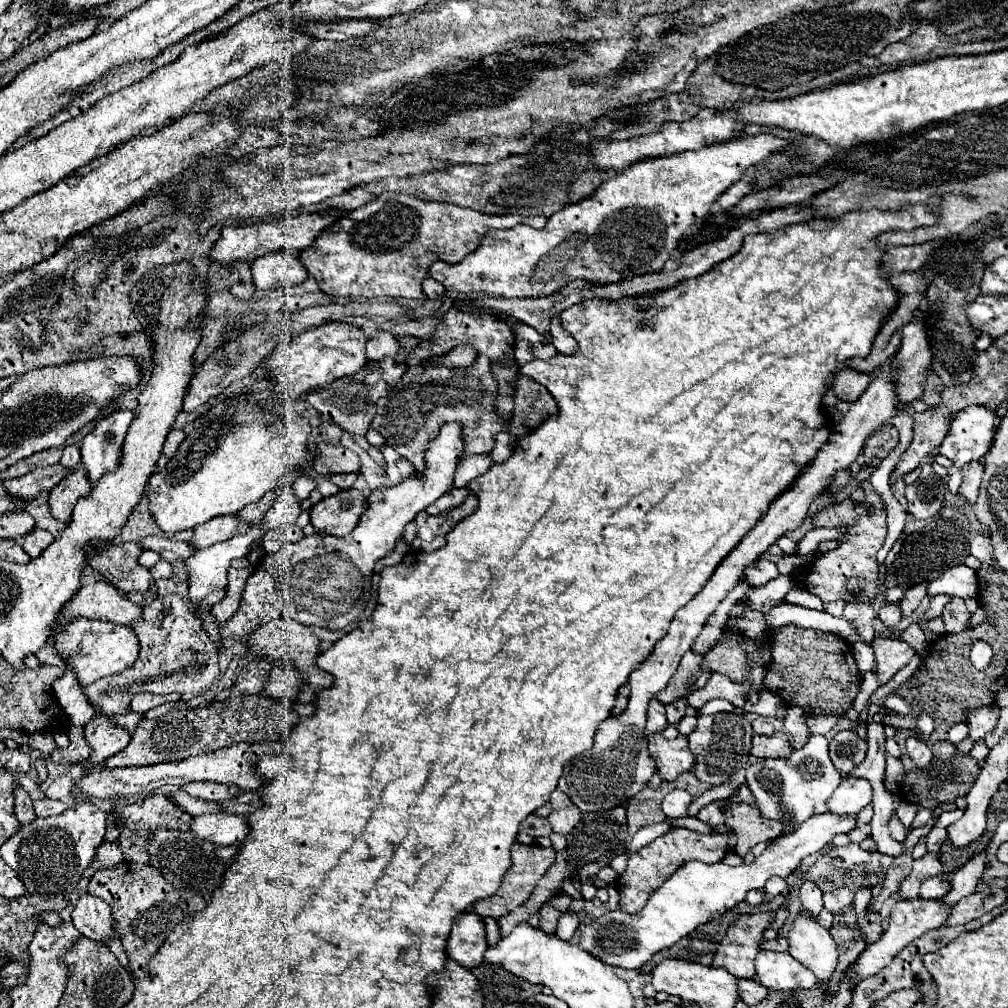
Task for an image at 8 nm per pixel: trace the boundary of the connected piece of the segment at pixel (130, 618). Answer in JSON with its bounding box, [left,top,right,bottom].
[52,580,140,638]

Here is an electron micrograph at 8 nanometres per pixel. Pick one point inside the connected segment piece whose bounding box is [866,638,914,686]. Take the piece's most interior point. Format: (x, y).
(891, 655)

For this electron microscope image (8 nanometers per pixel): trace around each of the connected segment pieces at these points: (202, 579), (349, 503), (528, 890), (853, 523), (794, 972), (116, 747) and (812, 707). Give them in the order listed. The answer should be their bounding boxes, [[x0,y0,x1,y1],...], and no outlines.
[[184,522,266,600],[310,490,366,536],[474,844,556,918],[800,482,886,603],[756,950,816,990],[82,708,130,768],[766,626,860,716]]

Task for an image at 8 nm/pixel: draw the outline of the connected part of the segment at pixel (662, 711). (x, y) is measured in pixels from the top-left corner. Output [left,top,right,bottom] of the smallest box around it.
[646,698,668,734]

